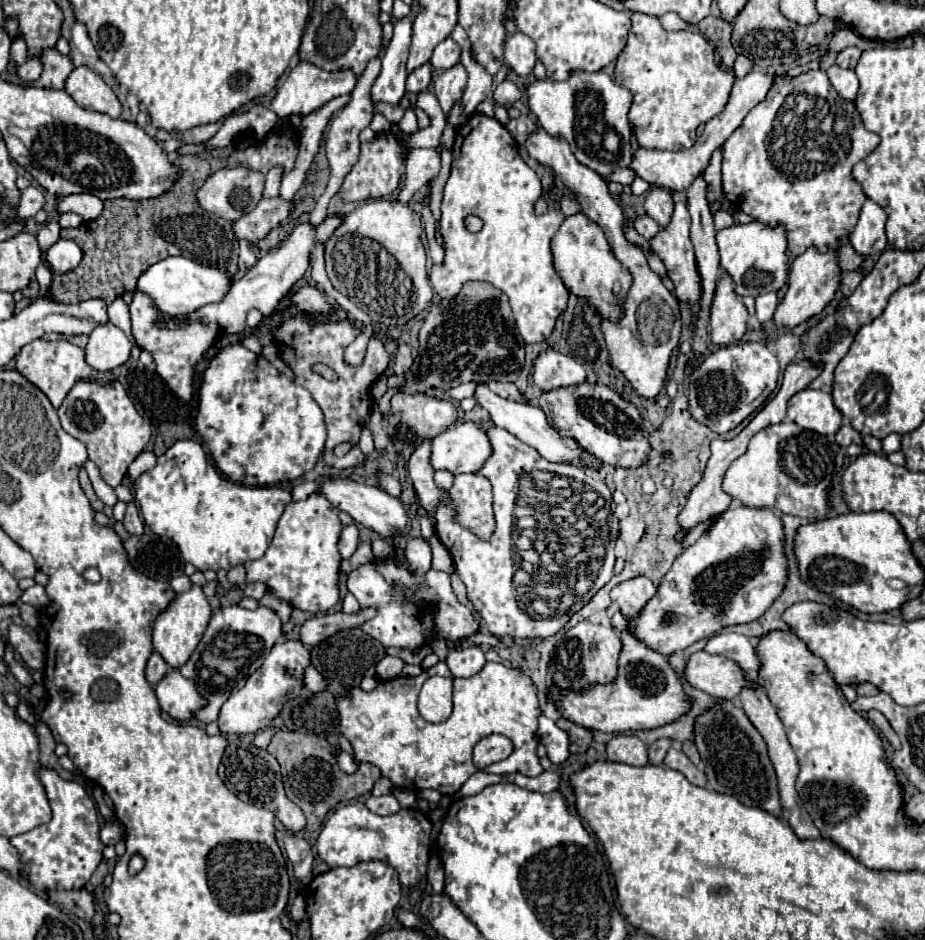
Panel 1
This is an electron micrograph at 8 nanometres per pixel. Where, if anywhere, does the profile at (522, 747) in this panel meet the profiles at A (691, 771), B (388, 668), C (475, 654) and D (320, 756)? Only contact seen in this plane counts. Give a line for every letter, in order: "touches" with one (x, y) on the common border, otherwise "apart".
A: apart
B: touches (390, 679)
C: touches (463, 676)
D: touches (373, 765)

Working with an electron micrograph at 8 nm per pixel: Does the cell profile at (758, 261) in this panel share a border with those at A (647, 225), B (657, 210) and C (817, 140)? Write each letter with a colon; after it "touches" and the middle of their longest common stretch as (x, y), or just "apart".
A: apart
B: apart
C: touches (784, 232)

